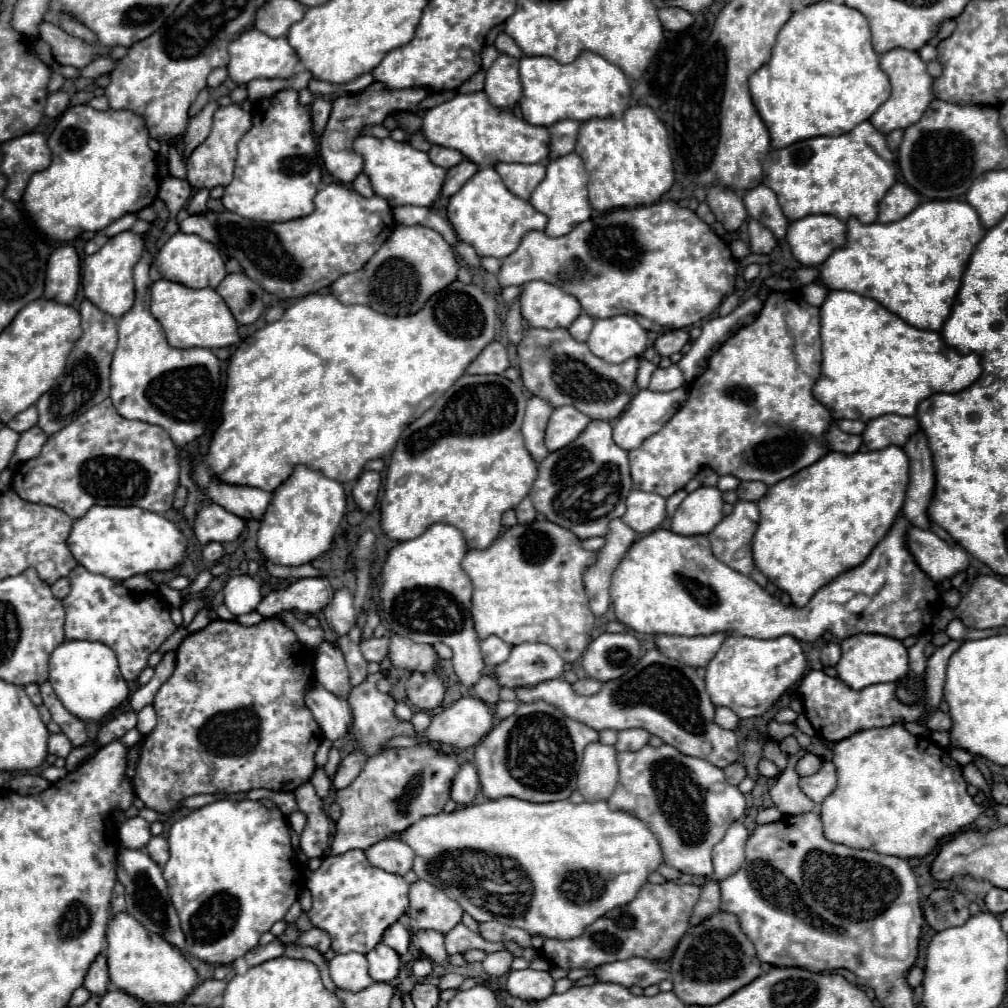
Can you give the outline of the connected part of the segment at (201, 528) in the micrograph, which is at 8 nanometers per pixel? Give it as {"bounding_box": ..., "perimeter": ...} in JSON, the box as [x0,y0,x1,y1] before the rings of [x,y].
{"bounding_box":[194,501,246,545],"perimeter":[[[202,501],[194,523],[194,535],[202,545],[208,545],[210,541],[230,543],[240,537],[244,527],[246,521],[238,515],[214,505],[212,501]]]}

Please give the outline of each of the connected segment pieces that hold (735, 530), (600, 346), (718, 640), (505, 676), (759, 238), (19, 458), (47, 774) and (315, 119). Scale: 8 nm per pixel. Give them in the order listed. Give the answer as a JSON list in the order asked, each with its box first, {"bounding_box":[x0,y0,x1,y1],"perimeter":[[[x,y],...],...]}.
[{"bounding_box":[710,501,768,587],"perimeter":[[[738,501],[734,511],[724,517],[710,533],[712,553],[728,567],[752,577],[760,587],[768,585],[768,579],[752,563],[752,535],[758,525],[758,507],[752,501]]]},{"bounding_box":[588,315,648,363],"perimeter":[[[616,315],[616,317],[608,317],[608,319],[596,319],[592,333],[588,337],[588,347],[590,351],[604,359],[606,363],[624,363],[630,357],[640,357],[644,353],[644,349],[648,347],[648,333],[646,329],[642,329],[638,325],[638,321],[630,315]]]},{"bounding_box":[654,633,728,667],"perimeter":[[[712,633],[712,635],[698,635],[698,637],[654,635],[654,643],[656,649],[670,659],[682,661],[684,665],[690,667],[706,667],[726,637],[728,633]]]},{"bounding_box":[494,645,564,687],"perimeter":[[[514,645],[510,659],[494,667],[494,679],[500,687],[536,687],[538,683],[558,679],[564,673],[562,657],[548,645]]]},{"bounding_box":[748,221,776,253],"perimeter":[[[748,221],[748,229],[750,229],[750,249],[752,253],[770,253],[774,247],[776,247],[776,239],[774,235],[764,227],[760,225],[758,221]]]},{"bounding_box":[12,427,48,465],"perimeter":[[[32,427],[32,429],[28,429],[26,433],[22,433],[22,435],[20,435],[20,441],[18,441],[18,445],[16,445],[14,457],[12,457],[12,465],[36,457],[36,455],[40,453],[42,445],[46,443],[46,439],[48,439],[46,433],[42,433],[42,429],[38,429],[38,427]]]},{"bounding_box":[41,765,68,783],"perimeter":[[[51,765],[41,773],[41,776],[48,779],[48,781],[50,781],[51,783],[56,783],[56,781],[64,778],[67,773],[68,772],[65,767],[58,768],[54,765]]]},{"bounding_box":[312,99,332,137],"perimeter":[[[316,99],[316,101],[312,103],[312,123],[314,123],[314,133],[316,133],[318,137],[322,135],[326,123],[328,123],[330,109],[332,109],[332,105],[330,105],[328,101],[324,101],[324,99]]]}]

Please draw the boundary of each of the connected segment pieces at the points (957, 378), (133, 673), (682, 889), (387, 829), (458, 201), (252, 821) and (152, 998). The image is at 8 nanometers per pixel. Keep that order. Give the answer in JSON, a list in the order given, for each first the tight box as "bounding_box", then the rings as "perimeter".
[{"bounding_box":[814,291,982,421],"perimeter":[[[830,291],[826,301],[820,307],[822,317],[822,373],[814,383],[814,397],[826,405],[834,421],[840,419],[858,419],[870,421],[888,413],[896,415],[914,415],[922,399],[934,393],[958,393],[970,387],[982,373],[978,355],[962,355],[950,349],[940,333],[924,331],[908,325],[898,315],[884,309],[874,299],[862,297],[852,291]]]},{"bounding_box":[62,565,176,681],"perimeter":[[[76,565],[68,573],[68,581],[72,589],[62,601],[66,611],[66,639],[86,639],[108,645],[118,657],[122,677],[126,681],[136,681],[142,669],[148,665],[148,657],[158,651],[158,647],[176,631],[176,625],[170,619],[168,605],[162,601],[162,597],[154,593],[134,597],[132,591],[122,585],[122,581],[108,579],[104,575],[94,575],[82,565]]]},{"bounding_box":[542,881,700,971],"perimeter":[[[666,881],[662,885],[646,883],[630,903],[616,907],[598,921],[594,921],[584,931],[584,935],[568,941],[546,939],[542,953],[552,965],[564,971],[592,969],[602,963],[624,961],[632,957],[642,957],[648,961],[668,961],[678,941],[690,927],[698,895],[700,895],[698,885],[676,885],[672,881]]]},{"bounding_box":[330,743,458,855],"perimeter":[[[420,743],[416,747],[394,747],[386,749],[384,753],[370,757],[360,771],[360,775],[342,791],[336,793],[336,803],[342,809],[342,817],[336,823],[336,835],[334,835],[334,849],[330,845],[330,855],[342,855],[350,849],[366,849],[382,839],[394,837],[402,833],[402,829],[410,827],[418,819],[426,815],[442,813],[446,799],[450,799],[450,785],[454,779],[454,773],[458,771],[456,755],[454,753],[440,753],[428,743]]]},{"bounding_box":[448,167,548,257],"perimeter":[[[494,167],[478,169],[470,181],[448,201],[448,219],[464,243],[470,243],[480,257],[508,257],[524,237],[534,229],[544,229],[548,217],[538,213],[528,201],[514,197],[498,177]]]},{"bounding_box":[164,799,306,965],"perimeter":[[[220,799],[190,811],[170,827],[170,859],[164,865],[164,877],[170,885],[170,899],[182,921],[190,953],[206,963],[230,965],[238,957],[260,945],[260,937],[280,921],[298,899],[306,878],[296,865],[290,843],[290,827],[278,807],[266,807],[260,801]]]},{"bounding_box":[106,913,198,1005],"perimeter":[[[128,913],[112,917],[106,957],[110,983],[148,1005],[176,1005],[198,983],[192,963],[186,961],[186,957],[182,957],[172,945],[166,945],[162,937],[146,933],[146,929],[142,929],[142,925],[138,925],[138,921]]]}]

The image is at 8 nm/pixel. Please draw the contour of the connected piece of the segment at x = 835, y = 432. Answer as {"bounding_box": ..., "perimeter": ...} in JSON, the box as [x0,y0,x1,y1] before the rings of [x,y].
{"bounding_box":[826,423,862,453],"perimeter":[[[832,423],[826,439],[830,441],[830,449],[838,451],[838,453],[856,453],[862,445],[862,439],[858,435],[848,435],[848,433],[840,431],[836,423]]]}

